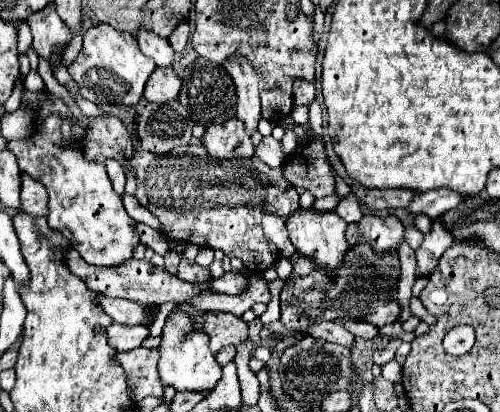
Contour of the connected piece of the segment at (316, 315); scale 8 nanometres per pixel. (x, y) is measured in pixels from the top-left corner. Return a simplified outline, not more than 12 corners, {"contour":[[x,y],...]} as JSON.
{"contour":[[350,246],[334,280],[290,278],[280,322],[398,320],[400,260]]}

